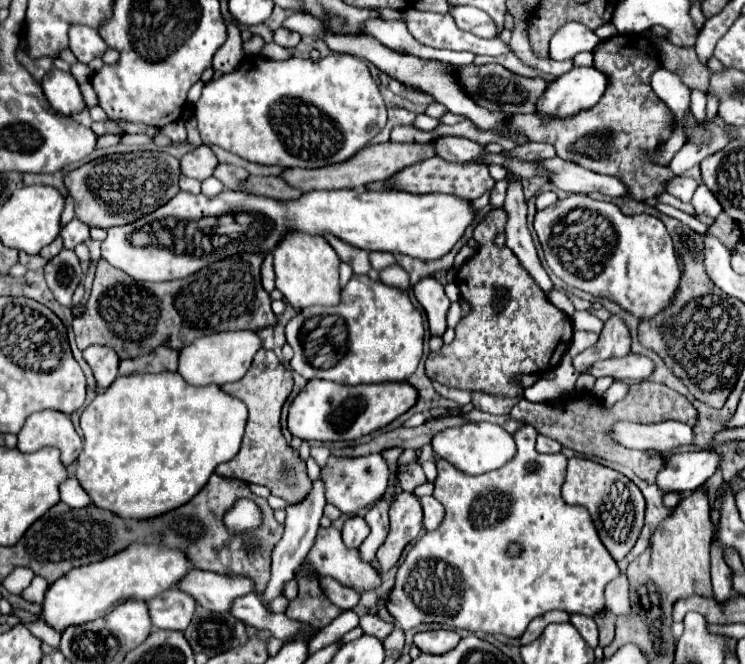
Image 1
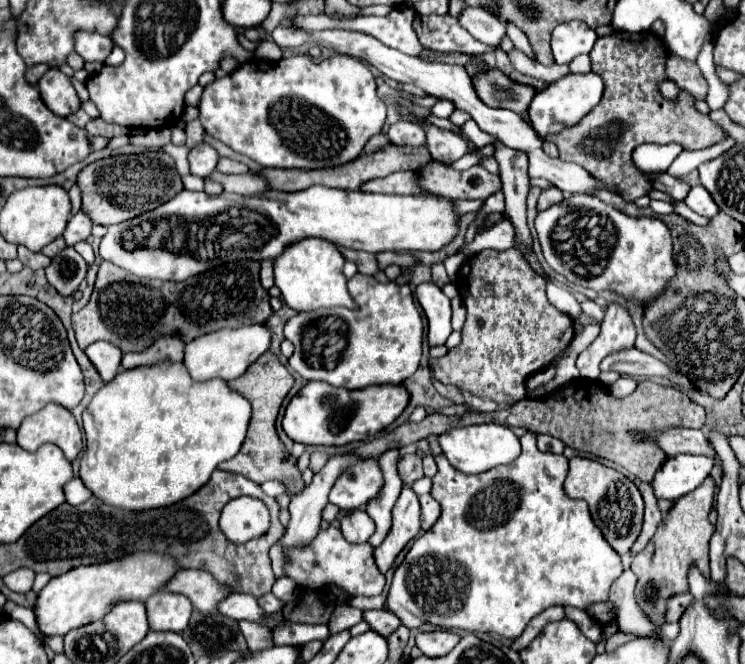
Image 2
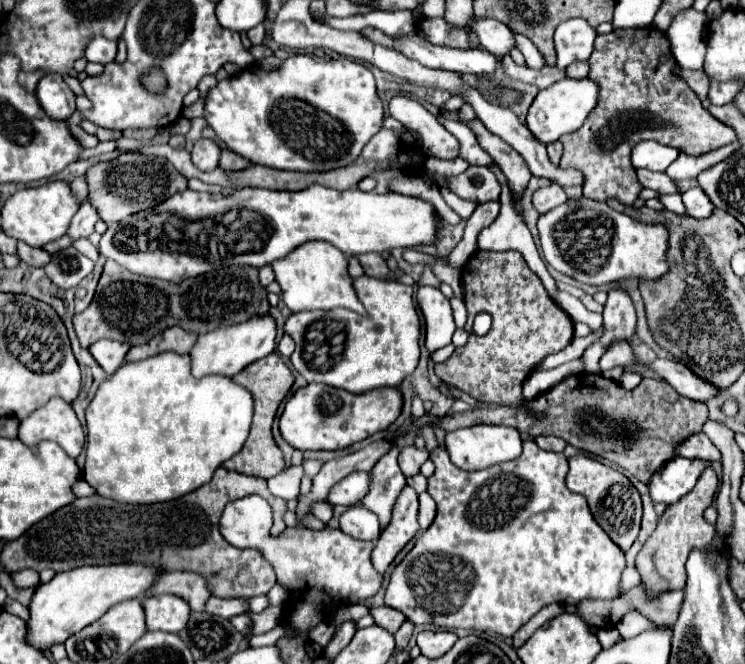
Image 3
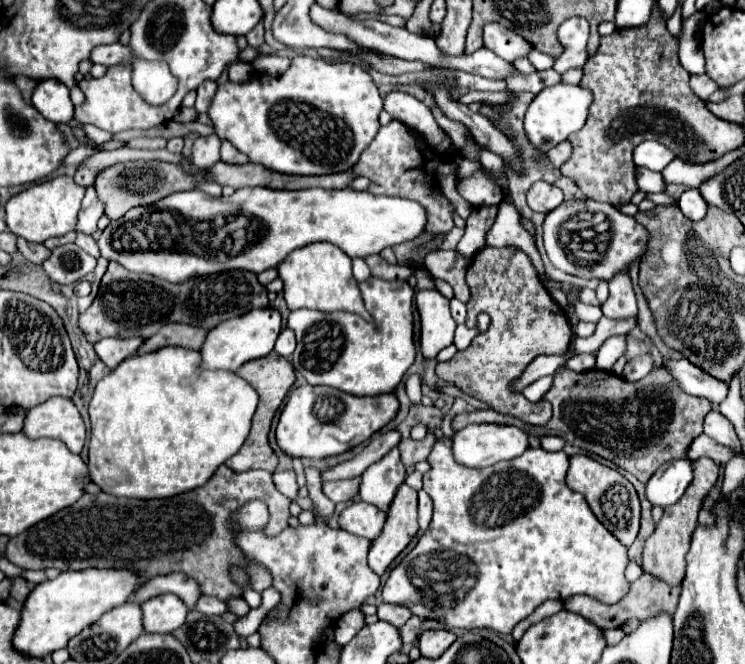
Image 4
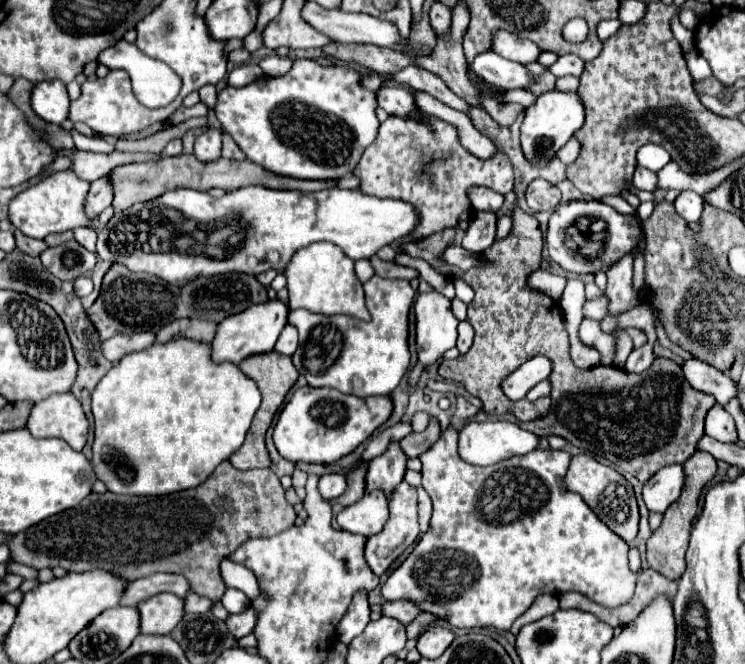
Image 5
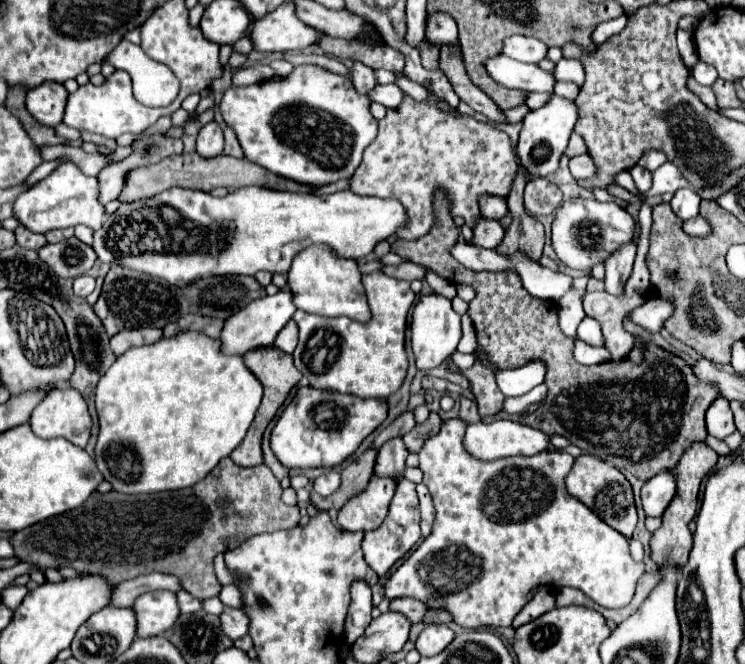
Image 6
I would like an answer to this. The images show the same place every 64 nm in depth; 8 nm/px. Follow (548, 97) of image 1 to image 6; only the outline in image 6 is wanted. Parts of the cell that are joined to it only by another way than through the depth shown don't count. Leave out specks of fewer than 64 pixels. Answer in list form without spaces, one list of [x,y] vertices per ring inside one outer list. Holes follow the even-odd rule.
[[[552,96],[552,100],[538,108],[538,110],[532,110],[524,120],[522,120],[522,130],[520,130],[520,140],[518,140],[518,146],[516,146],[516,156],[520,160],[520,166],[532,174],[532,176],[550,176],[558,170],[560,166],[560,158],[568,146],[568,138],[574,130],[574,124],[578,120],[578,110],[576,110],[576,104],[566,100],[566,98],[560,98],[560,96]]]

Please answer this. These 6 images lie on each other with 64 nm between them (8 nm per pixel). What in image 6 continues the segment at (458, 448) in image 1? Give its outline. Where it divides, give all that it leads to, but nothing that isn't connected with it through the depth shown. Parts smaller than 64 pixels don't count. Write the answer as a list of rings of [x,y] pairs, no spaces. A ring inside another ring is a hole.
[[[494,420],[494,422],[476,422],[470,424],[464,436],[466,450],[480,458],[480,460],[494,460],[504,456],[534,456],[540,452],[546,452],[550,446],[550,436],[546,432],[540,432],[528,424],[512,422],[512,420]]]

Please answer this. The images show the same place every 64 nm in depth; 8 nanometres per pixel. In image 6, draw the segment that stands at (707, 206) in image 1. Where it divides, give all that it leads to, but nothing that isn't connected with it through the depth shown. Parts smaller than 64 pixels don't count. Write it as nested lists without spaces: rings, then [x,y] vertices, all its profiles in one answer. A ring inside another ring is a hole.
[[[680,188],[680,190],[674,194],[674,198],[670,200],[670,206],[672,206],[672,210],[674,210],[674,214],[676,214],[678,218],[688,220],[688,218],[692,218],[692,216],[698,214],[700,200],[702,200],[702,198],[700,198],[694,190],[690,190],[690,188]]]

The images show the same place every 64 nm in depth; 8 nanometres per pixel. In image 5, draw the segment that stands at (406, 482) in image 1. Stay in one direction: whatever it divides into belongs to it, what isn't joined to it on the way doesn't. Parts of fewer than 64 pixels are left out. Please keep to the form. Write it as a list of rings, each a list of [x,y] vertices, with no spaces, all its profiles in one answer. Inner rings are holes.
[[[430,418],[430,424],[424,432],[412,432],[399,443],[407,458],[418,458],[424,450],[428,450],[428,444],[436,442],[438,438],[440,438],[440,422],[436,418]]]

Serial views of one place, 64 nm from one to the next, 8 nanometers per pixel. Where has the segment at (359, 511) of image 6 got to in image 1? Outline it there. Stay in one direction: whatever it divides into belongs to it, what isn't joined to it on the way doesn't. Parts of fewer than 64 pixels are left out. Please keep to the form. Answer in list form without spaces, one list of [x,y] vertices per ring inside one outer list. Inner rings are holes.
[[[350,516],[342,526],[342,540],[348,548],[358,548],[368,536],[368,522],[362,516]]]

